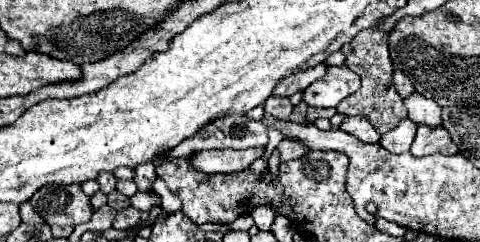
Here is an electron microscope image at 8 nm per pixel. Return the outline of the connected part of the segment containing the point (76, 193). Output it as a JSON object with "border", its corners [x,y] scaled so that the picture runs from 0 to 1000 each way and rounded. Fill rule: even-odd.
{"border":[[[98,760],[65,810],[60,843],[102,934],[160,934],[185,917],[194,893],[190,818],[160,760]]]}

